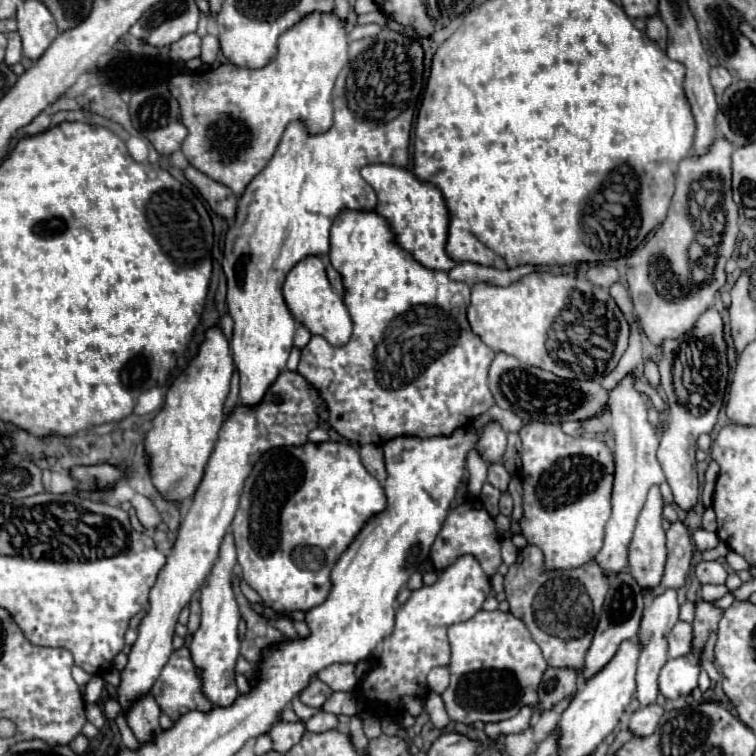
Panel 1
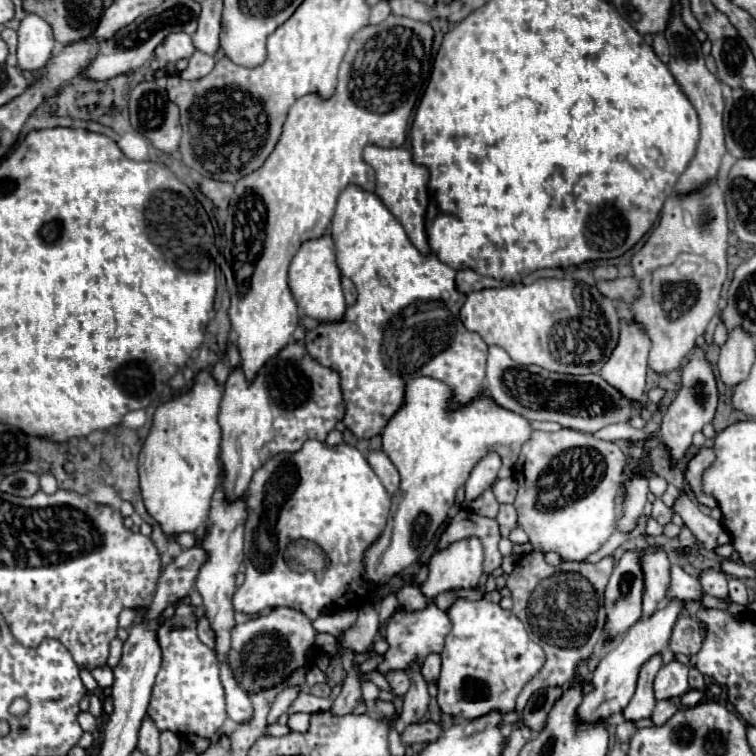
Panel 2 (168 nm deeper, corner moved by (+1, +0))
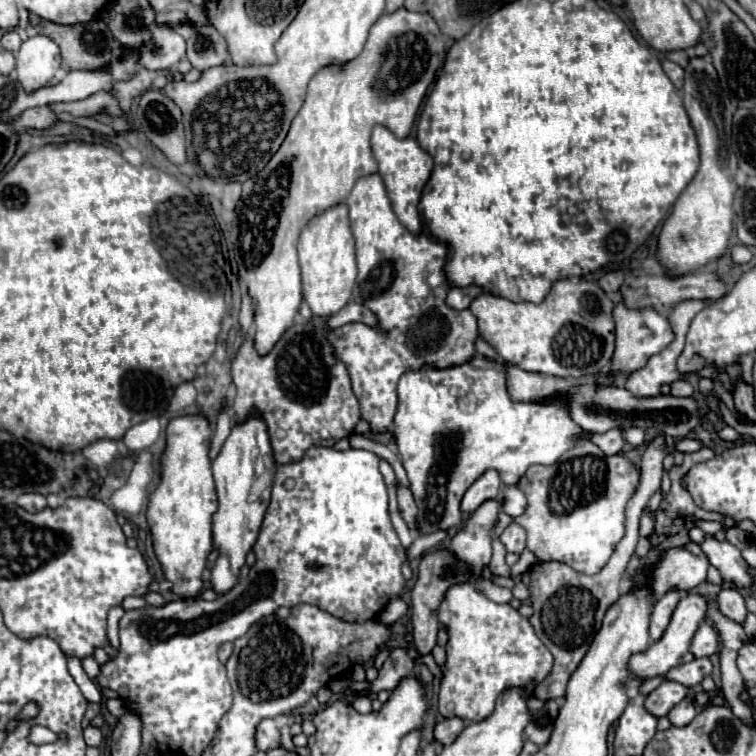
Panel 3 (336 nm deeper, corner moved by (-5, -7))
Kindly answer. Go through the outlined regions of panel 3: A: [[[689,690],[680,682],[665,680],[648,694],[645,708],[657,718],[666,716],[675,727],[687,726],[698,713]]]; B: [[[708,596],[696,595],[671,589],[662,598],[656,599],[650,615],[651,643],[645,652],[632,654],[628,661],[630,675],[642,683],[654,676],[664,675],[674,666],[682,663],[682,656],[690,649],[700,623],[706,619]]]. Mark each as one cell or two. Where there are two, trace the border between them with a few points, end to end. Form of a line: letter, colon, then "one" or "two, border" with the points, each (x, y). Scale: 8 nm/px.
A: two, border (689, 697), (687, 696), (679, 701), (666, 716)
B: two, border (681, 595), (661, 637), (651, 641)

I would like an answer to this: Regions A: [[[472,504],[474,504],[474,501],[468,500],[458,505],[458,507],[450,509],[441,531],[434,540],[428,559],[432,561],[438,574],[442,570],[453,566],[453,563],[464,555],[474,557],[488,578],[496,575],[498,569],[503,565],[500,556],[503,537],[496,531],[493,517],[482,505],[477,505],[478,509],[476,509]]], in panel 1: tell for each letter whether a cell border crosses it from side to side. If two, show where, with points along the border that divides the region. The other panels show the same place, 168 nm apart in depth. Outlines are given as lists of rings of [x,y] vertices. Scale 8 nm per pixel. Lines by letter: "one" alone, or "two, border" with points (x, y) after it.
A: one

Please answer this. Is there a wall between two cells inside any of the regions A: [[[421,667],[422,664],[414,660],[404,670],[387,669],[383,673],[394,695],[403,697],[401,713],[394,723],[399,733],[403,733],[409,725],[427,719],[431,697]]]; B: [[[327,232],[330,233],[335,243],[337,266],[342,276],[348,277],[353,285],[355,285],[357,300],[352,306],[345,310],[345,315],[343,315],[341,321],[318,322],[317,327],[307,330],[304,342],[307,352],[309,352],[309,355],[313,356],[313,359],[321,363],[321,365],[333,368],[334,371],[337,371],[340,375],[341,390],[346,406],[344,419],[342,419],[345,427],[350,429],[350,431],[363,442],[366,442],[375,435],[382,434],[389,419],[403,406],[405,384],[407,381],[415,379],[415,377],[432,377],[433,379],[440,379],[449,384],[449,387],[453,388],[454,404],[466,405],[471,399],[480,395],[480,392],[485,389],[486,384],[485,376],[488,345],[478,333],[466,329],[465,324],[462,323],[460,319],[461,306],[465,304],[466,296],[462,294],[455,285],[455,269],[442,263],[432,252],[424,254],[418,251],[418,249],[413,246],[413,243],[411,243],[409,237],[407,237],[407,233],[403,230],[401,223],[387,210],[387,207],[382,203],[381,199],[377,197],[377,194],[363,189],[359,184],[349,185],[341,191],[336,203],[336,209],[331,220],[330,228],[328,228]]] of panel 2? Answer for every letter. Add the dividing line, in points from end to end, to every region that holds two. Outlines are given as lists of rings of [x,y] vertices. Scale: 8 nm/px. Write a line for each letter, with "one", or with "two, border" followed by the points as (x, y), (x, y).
A: two, border (404, 670), (409, 680), (404, 696)
B: one

